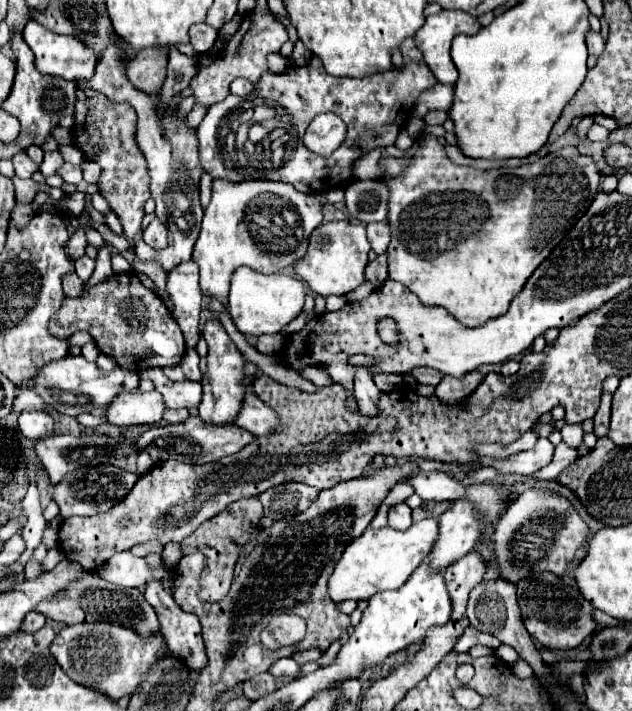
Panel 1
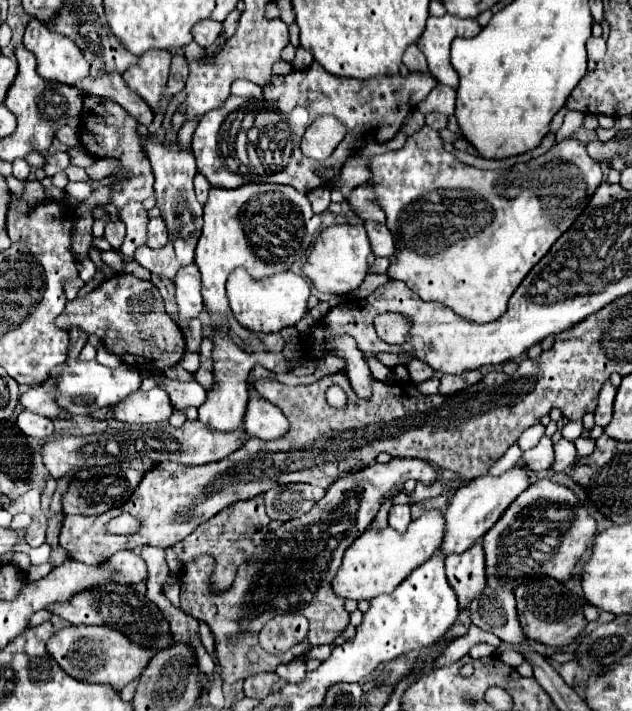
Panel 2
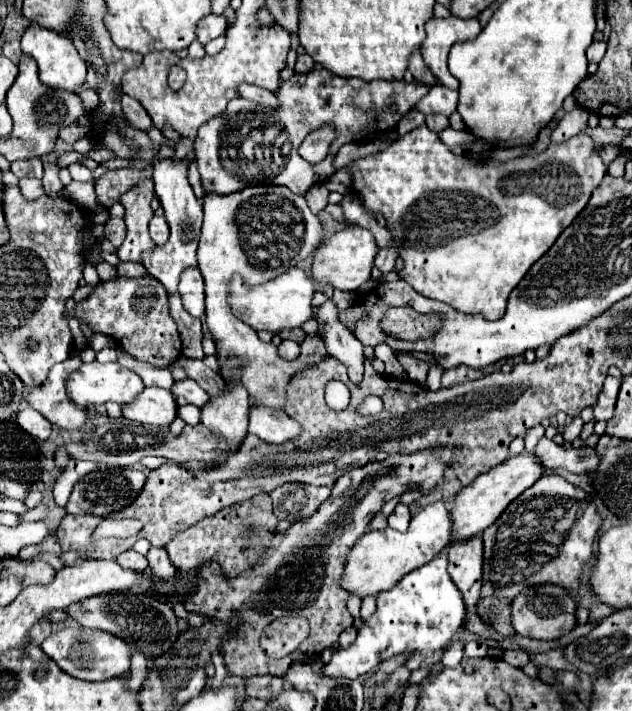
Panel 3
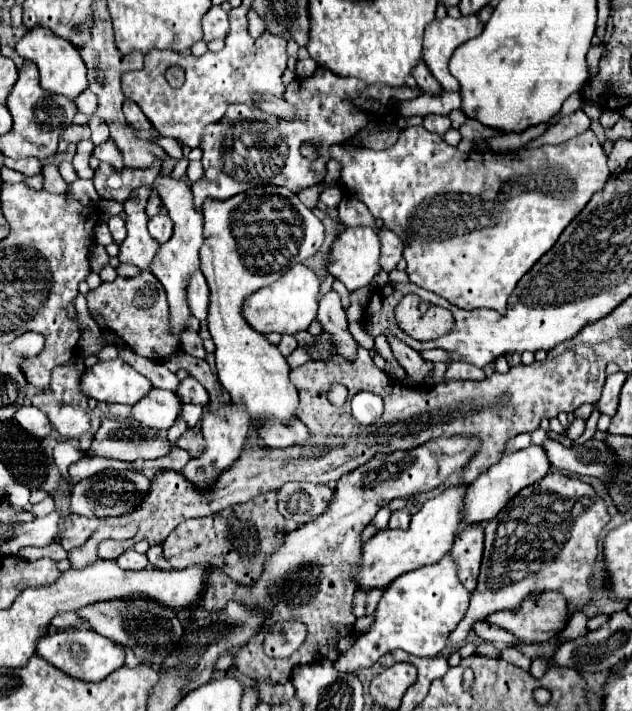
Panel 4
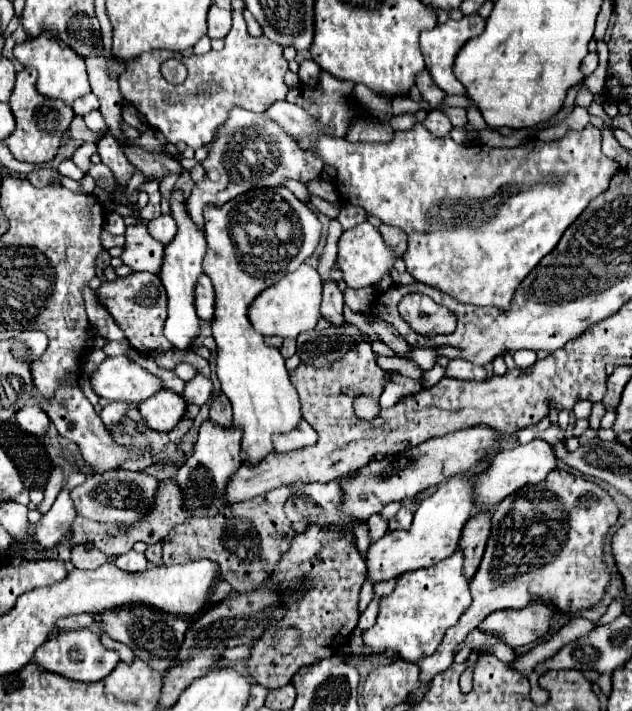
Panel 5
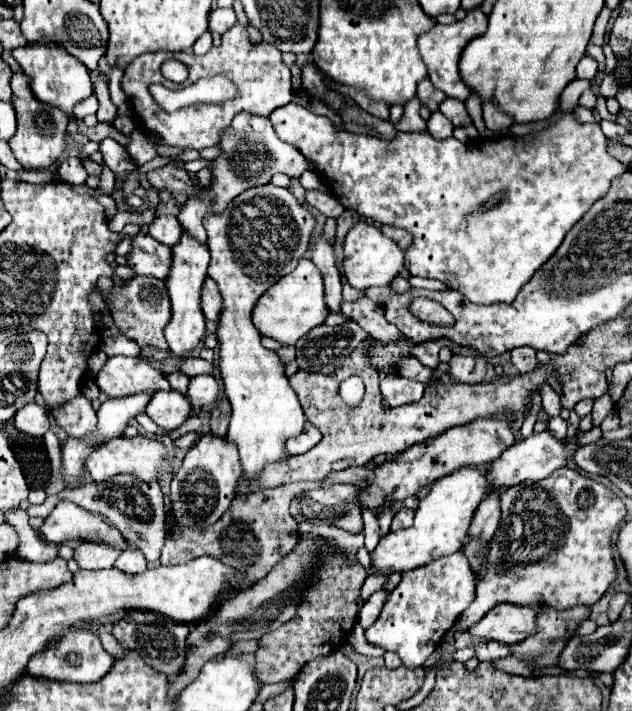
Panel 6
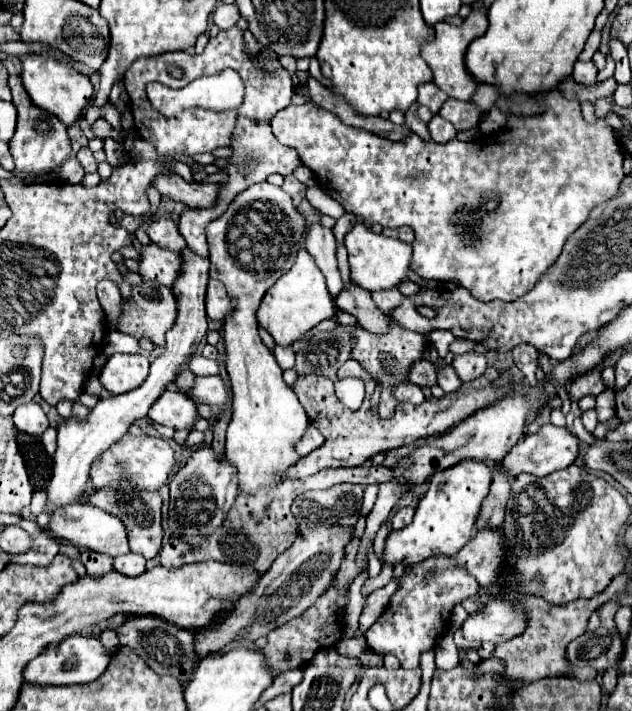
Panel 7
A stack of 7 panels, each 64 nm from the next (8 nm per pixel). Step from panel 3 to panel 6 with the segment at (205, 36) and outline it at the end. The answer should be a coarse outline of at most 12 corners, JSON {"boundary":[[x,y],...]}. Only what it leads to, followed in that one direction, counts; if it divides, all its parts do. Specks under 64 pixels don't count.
{"boundary":[[212,8],[208,30],[224,34],[236,24],[232,8]]}

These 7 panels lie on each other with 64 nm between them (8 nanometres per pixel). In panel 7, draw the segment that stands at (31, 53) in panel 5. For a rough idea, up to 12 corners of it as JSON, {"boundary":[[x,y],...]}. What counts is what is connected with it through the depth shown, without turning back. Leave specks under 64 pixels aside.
{"boundary":[[22,54],[24,88],[66,126],[92,98],[90,78],[48,54]]}

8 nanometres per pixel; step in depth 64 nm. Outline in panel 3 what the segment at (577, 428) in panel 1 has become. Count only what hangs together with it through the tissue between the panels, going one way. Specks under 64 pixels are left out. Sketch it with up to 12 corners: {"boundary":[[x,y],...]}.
{"boundary":[[574,418],[562,430],[564,440],[578,438],[584,426],[582,418]]}

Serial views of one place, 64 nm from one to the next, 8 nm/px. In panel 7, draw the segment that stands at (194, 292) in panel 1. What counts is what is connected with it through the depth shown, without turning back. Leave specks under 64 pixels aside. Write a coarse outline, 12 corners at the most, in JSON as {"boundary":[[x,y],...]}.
{"boundary":[[210,278],[206,290],[208,318],[224,320],[230,298],[224,284]]}

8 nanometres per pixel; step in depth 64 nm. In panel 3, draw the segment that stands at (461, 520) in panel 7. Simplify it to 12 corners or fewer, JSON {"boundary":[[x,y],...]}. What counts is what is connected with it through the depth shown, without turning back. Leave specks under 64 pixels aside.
{"boundary":[[446,500],[404,534],[368,530],[348,552],[340,586],[386,592],[428,564],[452,534]]}

